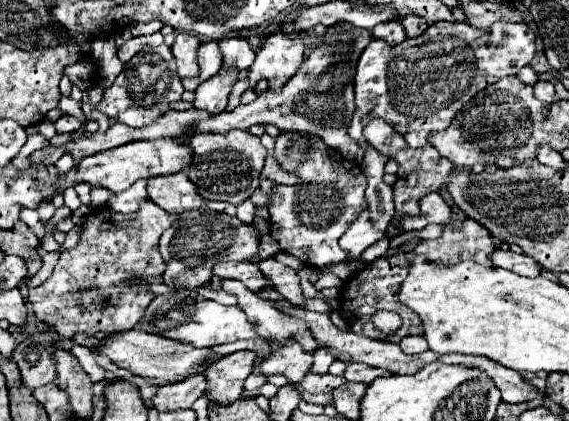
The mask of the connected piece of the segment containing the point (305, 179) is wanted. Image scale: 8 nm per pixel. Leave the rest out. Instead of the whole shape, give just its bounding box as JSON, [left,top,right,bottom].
[269,136,365,270]

